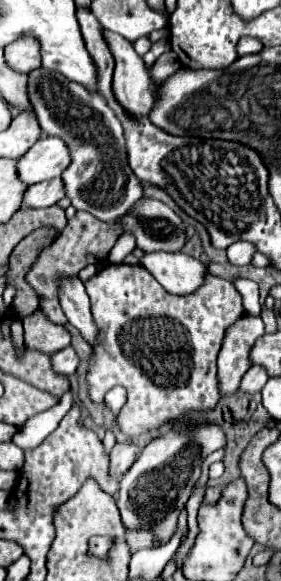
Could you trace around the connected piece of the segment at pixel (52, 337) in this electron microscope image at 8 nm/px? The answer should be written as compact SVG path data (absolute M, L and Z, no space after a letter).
M35 310L31 316L23 318L23 328L27 350L37 350L51 356L71 342L71 334L63 326L51 324L41 310Z

